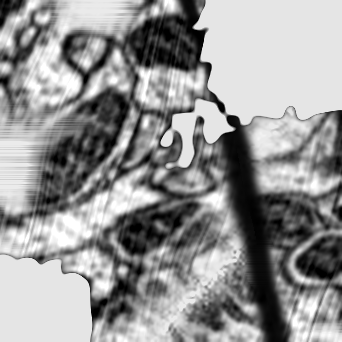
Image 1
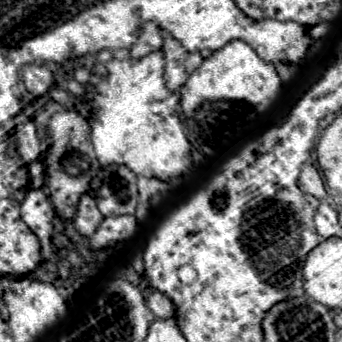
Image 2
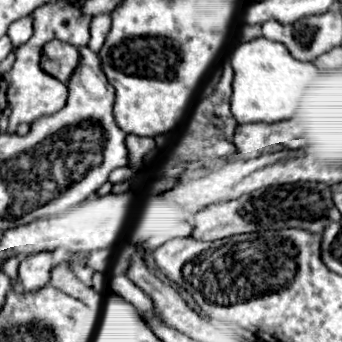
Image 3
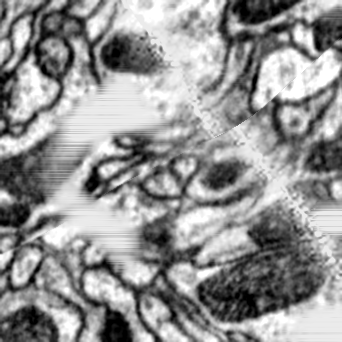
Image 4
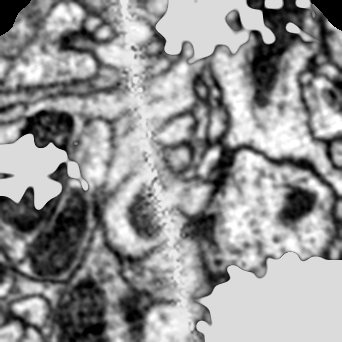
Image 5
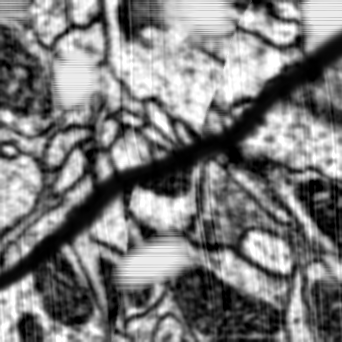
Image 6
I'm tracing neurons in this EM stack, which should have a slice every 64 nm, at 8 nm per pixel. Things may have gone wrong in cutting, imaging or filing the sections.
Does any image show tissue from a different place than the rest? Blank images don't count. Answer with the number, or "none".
2

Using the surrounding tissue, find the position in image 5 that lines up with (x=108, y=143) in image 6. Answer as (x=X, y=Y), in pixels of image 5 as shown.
(x=162, y=71)

